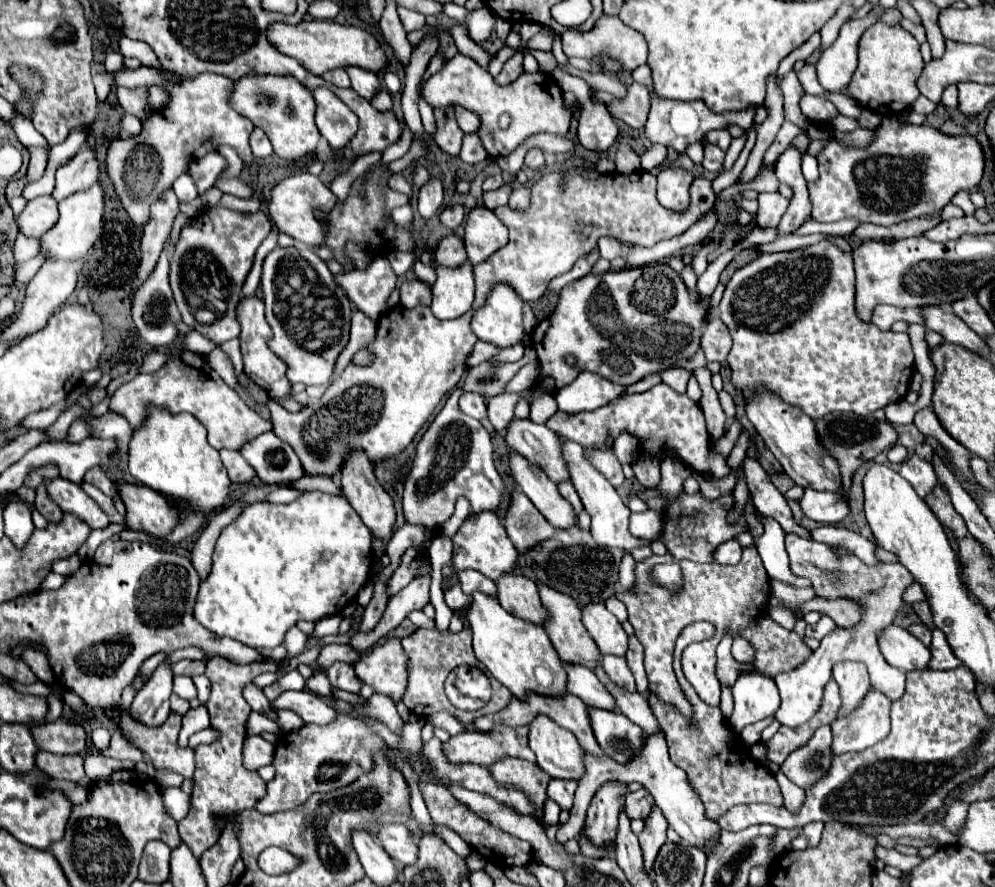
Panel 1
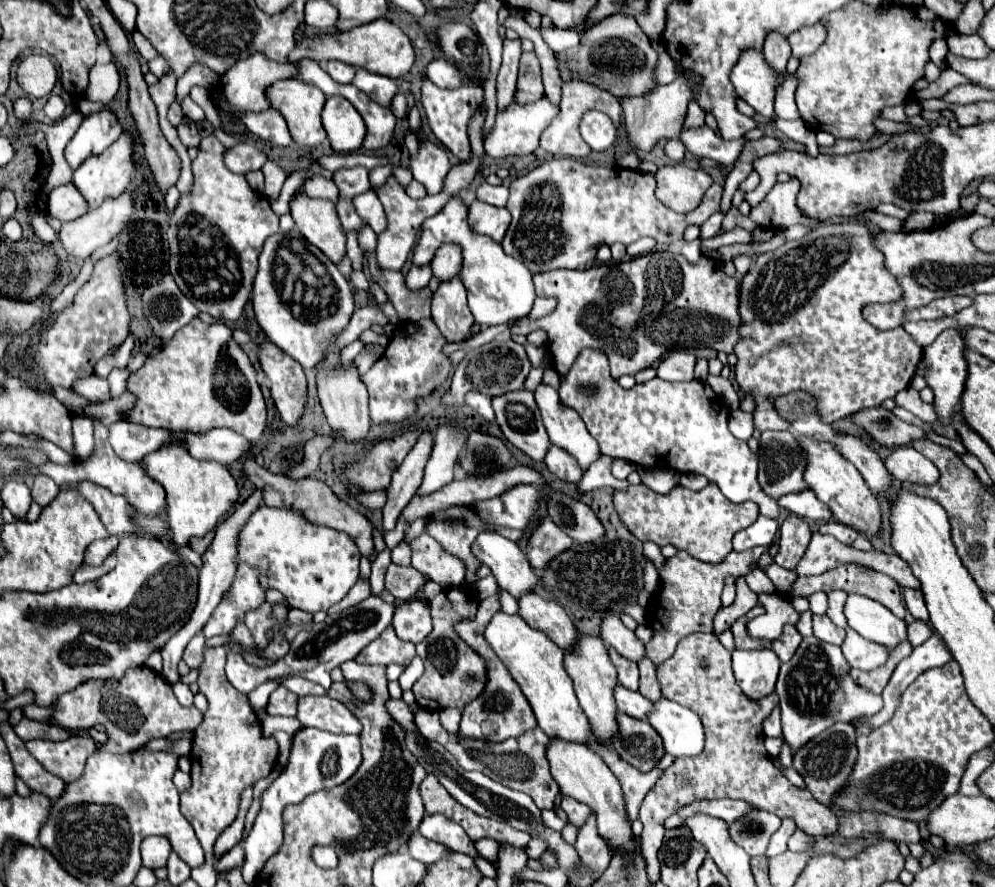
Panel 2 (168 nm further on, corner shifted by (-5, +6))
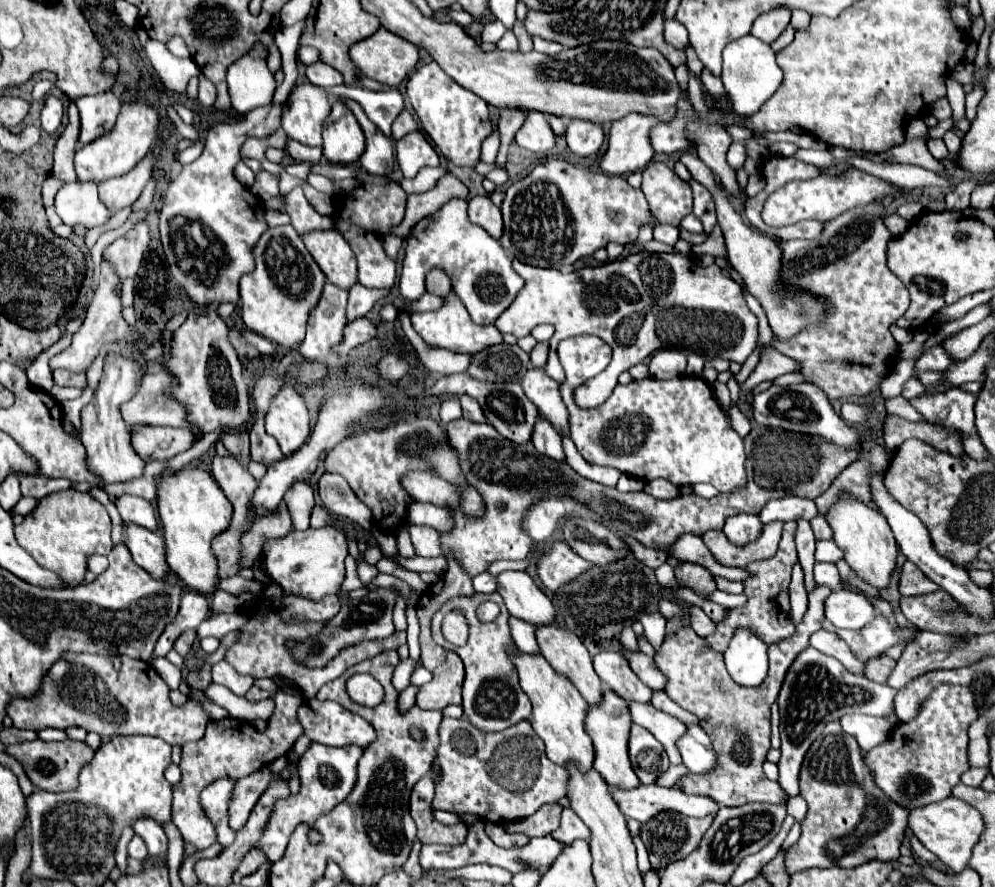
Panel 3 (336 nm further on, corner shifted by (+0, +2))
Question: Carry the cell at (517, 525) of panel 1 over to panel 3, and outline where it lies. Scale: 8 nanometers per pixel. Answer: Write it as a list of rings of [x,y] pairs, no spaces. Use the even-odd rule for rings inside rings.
[[[564,542],[550,544],[550,548],[540,556],[538,564],[538,576],[552,592],[560,590],[586,570],[590,570],[590,564]]]

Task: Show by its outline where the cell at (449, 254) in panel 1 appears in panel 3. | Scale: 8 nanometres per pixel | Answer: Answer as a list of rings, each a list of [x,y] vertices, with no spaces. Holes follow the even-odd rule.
[[[432,270],[426,276],[426,292],[434,294],[434,296],[446,296],[446,294],[450,294],[450,290],[452,290],[450,278],[442,270]]]

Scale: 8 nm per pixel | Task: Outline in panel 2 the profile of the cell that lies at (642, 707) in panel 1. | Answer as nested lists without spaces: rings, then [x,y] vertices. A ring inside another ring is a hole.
[[[659,698],[659,702],[653,702],[653,706],[655,706],[655,710],[651,710],[651,714],[647,714],[647,722],[663,738],[665,750],[673,756],[697,756],[703,750],[703,740],[705,740],[699,716],[667,698]]]

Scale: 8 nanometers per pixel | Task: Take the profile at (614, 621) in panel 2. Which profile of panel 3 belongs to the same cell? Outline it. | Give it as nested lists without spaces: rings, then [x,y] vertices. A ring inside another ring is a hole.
[[[622,650],[622,654],[628,658],[634,674],[652,690],[664,690],[666,688],[666,676],[658,670],[652,656],[646,656],[642,652],[628,652]]]

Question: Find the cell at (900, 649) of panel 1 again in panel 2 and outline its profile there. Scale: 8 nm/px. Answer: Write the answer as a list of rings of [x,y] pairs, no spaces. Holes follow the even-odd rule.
[[[849,594],[845,602],[845,616],[855,632],[871,642],[887,646],[889,650],[899,646],[899,642],[909,640],[907,622],[871,598]]]

